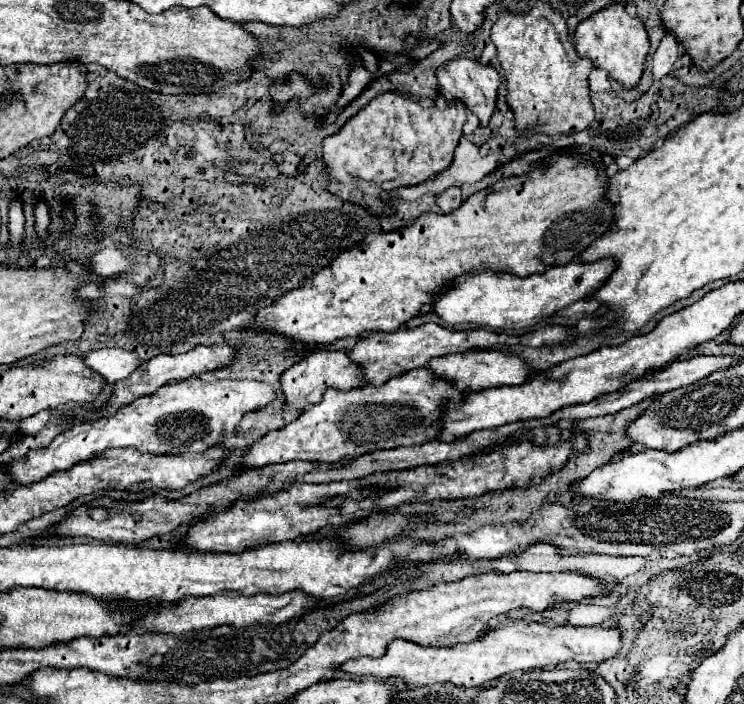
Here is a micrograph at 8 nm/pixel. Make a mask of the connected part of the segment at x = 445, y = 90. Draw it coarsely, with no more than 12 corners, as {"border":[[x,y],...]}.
{"border":[[460,57],[436,71],[448,103],[460,99],[482,127],[496,107],[500,75]]}

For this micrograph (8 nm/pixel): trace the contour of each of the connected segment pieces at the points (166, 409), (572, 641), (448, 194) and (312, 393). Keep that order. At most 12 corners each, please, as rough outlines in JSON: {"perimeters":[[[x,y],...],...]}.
{"perimeters":[[[162,385],[10,463],[30,485],[112,447],[202,453],[276,389]],[[510,619],[474,643],[396,639],[348,677],[486,681],[620,653],[618,629]],[[450,187],[436,197],[444,213],[462,205],[458,187]],[[318,349],[280,377],[290,411],[328,387],[368,385],[344,351]]]}

